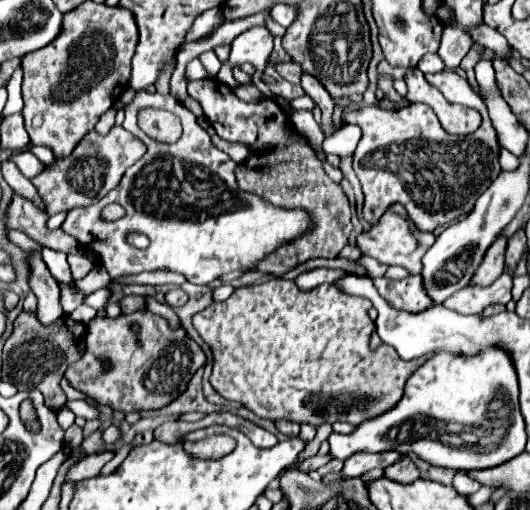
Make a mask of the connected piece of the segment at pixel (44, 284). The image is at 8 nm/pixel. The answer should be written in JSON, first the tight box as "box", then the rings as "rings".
{"box":[30,253,64,327],"rings":[[[40,253],[30,255],[30,287],[34,295],[38,297],[38,311],[36,317],[46,327],[52,325],[56,319],[64,317],[64,311],[60,311],[60,287],[56,279],[50,275],[48,267],[44,265]]]}

